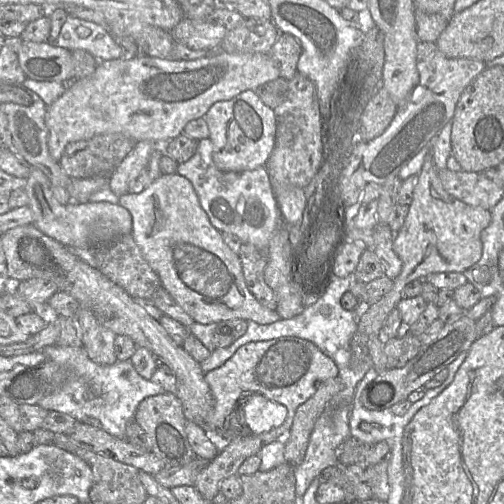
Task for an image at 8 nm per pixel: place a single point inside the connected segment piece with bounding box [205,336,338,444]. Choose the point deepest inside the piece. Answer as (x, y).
(288, 370)

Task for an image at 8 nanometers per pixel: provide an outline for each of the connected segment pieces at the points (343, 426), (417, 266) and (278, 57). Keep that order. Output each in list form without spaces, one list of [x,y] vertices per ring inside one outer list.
[[[327,407],[317,419],[308,441],[305,456],[299,465],[294,466],[296,498],[302,498],[312,480],[317,478],[322,470],[338,463],[337,454],[339,447],[350,437],[349,413],[350,407],[338,410],[332,410],[330,407]]]
[[[429,154],[417,174],[412,202],[403,225],[394,234],[393,250],[402,261],[399,275],[393,279],[391,290],[372,305],[364,306],[357,316],[357,331],[351,340],[355,360],[369,355],[368,337],[379,333],[385,318],[402,299],[404,287],[415,279],[432,273],[463,272],[476,264],[482,256],[481,232],[491,222],[491,210],[474,207],[450,195],[438,177],[432,154]]]
[[[280,33],[268,54],[277,66],[280,77],[289,81],[295,76],[301,55],[301,46],[295,37]]]

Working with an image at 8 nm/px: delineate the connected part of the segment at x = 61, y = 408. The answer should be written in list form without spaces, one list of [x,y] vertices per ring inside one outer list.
[[[53,345],[43,349],[49,361],[69,372],[69,379],[62,388],[38,403],[43,409],[68,414],[78,422],[98,426],[117,438],[126,438],[126,426],[135,418],[139,404],[150,396],[165,392],[175,393],[175,374],[156,370],[151,379],[144,379],[134,368],[131,359],[112,365],[99,365],[92,361],[83,347]]]

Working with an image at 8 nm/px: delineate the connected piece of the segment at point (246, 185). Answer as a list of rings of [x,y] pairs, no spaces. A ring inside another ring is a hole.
[[[209,138],[198,141],[194,155],[177,165],[177,174],[188,179],[208,216],[219,232],[236,235],[242,242],[267,248],[274,232],[281,226],[280,214],[265,166],[241,172],[219,170],[212,159],[213,144]]]

